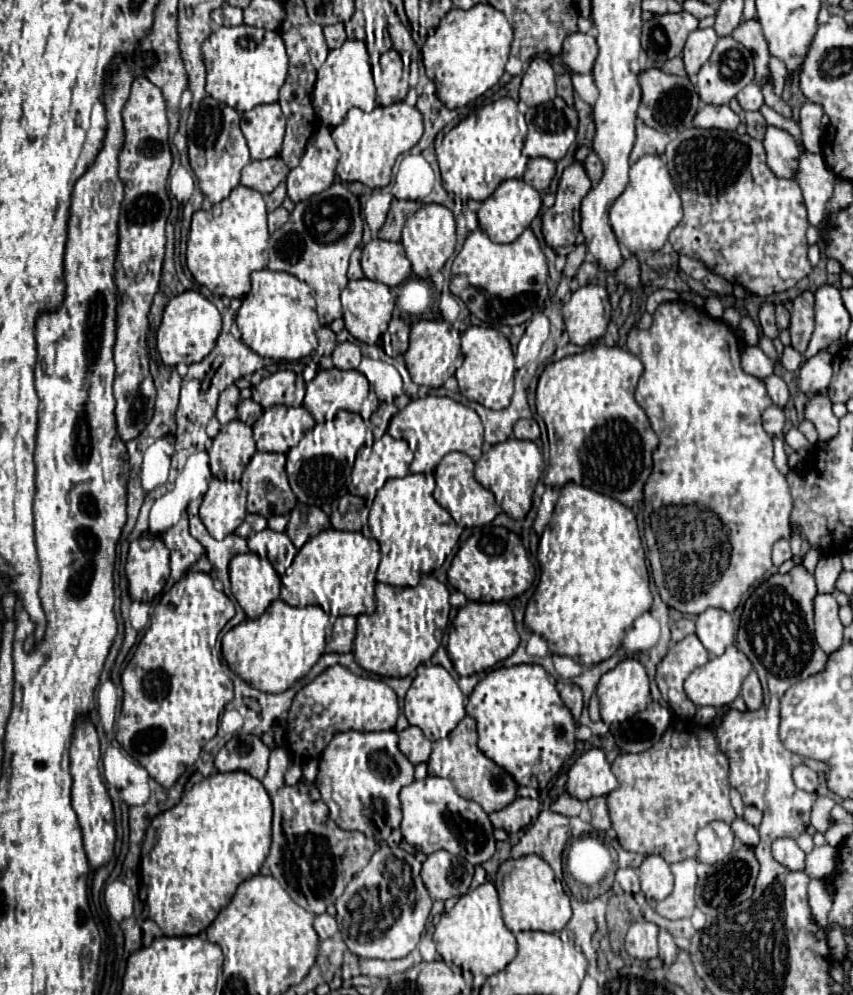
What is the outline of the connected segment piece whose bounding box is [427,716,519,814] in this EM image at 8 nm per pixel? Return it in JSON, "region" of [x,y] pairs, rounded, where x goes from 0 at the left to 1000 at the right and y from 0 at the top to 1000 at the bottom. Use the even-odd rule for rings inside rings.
{"region":[[[545,720],[524,742],[508,746],[508,756],[501,764],[501,770],[503,770],[505,780],[526,782],[538,800],[559,806],[571,818],[592,812],[594,808],[599,808],[606,802],[608,790],[601,784],[601,780],[597,776],[592,776],[587,770],[583,770],[578,764],[573,764],[559,752],[559,734],[557,734],[557,724],[552,720]],[[531,758],[533,758],[533,762],[529,762]]]}

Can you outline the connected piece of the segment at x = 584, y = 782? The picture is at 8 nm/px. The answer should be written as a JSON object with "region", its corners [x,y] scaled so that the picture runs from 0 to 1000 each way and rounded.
{"region":[[[702,752],[681,758],[667,772],[665,780],[665,796],[681,806],[695,800],[712,800],[726,790],[707,754]]]}

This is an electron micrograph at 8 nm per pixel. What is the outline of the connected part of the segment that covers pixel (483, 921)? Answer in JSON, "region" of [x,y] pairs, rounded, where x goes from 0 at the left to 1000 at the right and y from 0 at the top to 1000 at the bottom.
{"region":[[[569,886],[559,890],[555,896],[543,898],[538,907],[515,923],[508,947],[512,949],[512,957],[524,969],[550,973],[555,981],[576,981],[580,977],[587,977],[606,959],[604,941],[590,929],[583,894],[576,886]]]}

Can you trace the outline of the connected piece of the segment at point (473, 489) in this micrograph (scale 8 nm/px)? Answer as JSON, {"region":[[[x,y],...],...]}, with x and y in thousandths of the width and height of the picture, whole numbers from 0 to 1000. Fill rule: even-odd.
{"region":[[[526,454],[515,468],[510,470],[510,484],[512,490],[508,494],[508,501],[531,519],[531,523],[543,529],[543,531],[555,531],[555,529],[566,529],[573,527],[585,515],[587,511],[580,505],[580,498],[569,492],[555,478],[555,462],[543,456],[543,454]]]}

